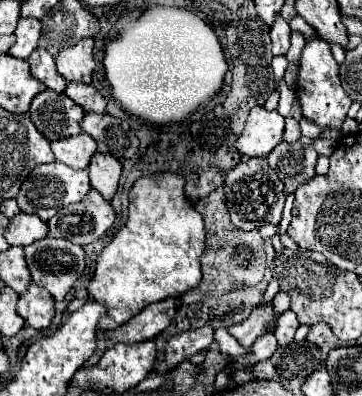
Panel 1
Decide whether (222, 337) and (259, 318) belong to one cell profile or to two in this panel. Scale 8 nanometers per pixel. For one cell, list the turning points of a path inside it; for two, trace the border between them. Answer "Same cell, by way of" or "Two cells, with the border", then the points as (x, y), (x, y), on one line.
Two cells, with the border (227, 328), (227, 332), (230, 333), (230, 335), (234, 337), (234, 339), (236, 339), (237, 344), (240, 344), (241, 348), (250, 348)

